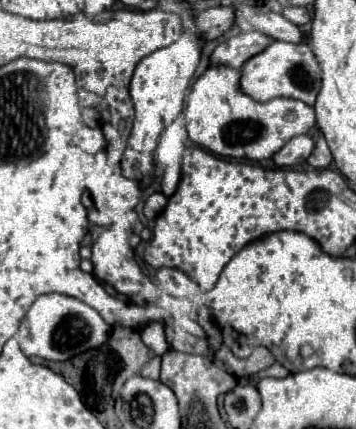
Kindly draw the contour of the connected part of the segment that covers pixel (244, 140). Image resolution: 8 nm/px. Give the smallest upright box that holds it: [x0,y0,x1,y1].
[184,66,316,162]

